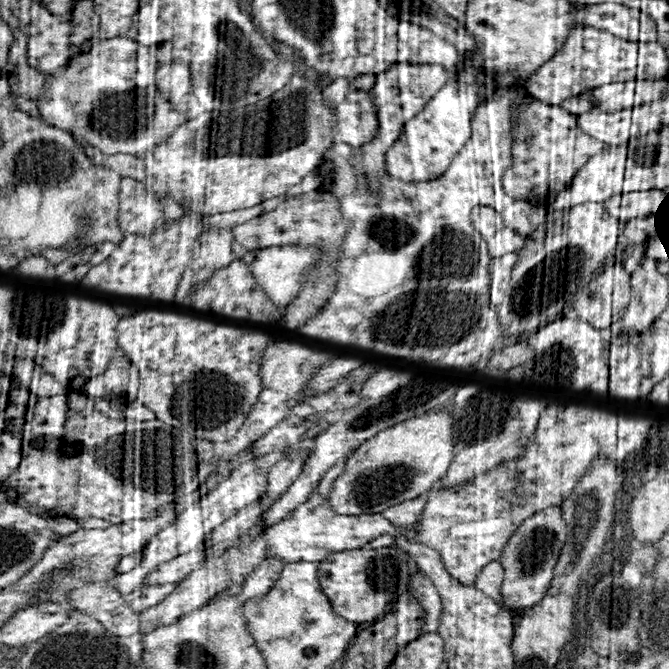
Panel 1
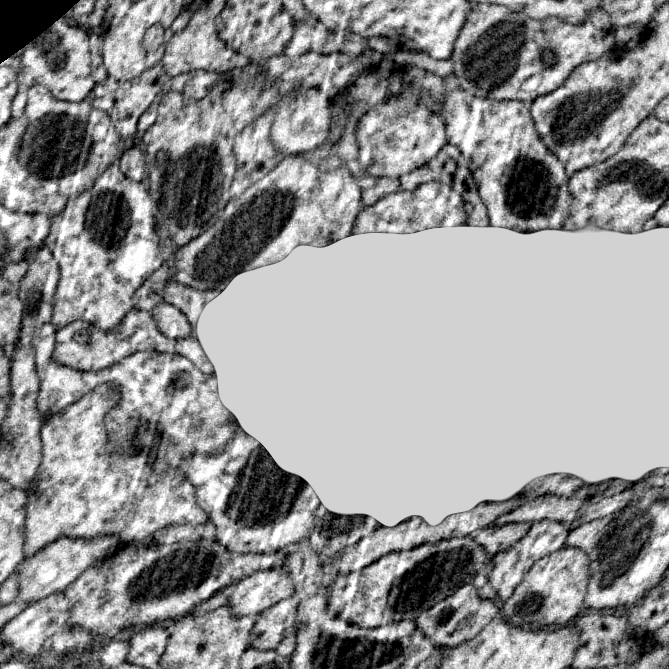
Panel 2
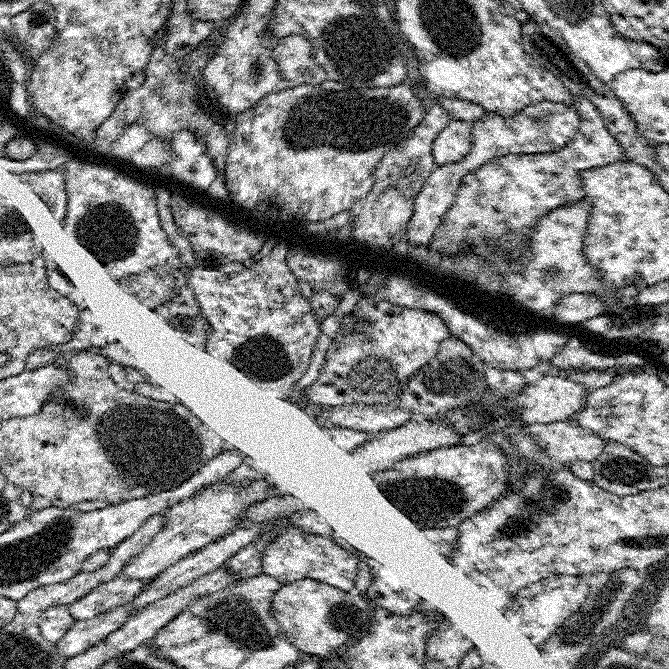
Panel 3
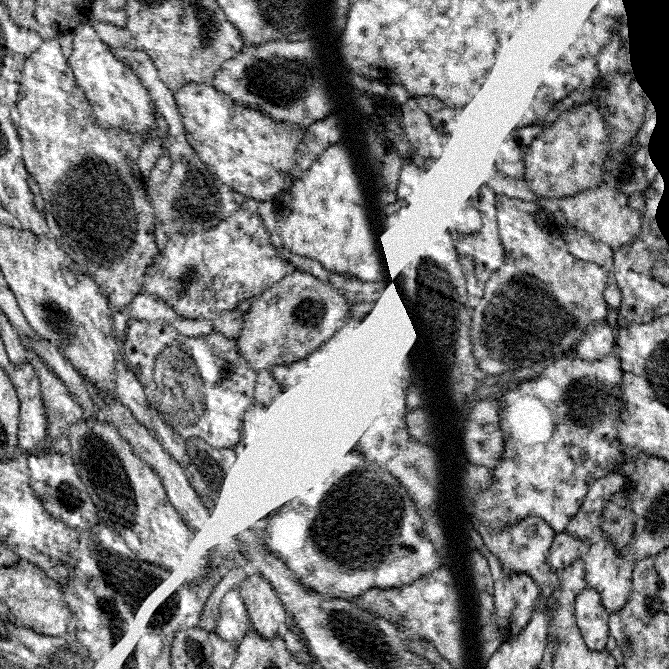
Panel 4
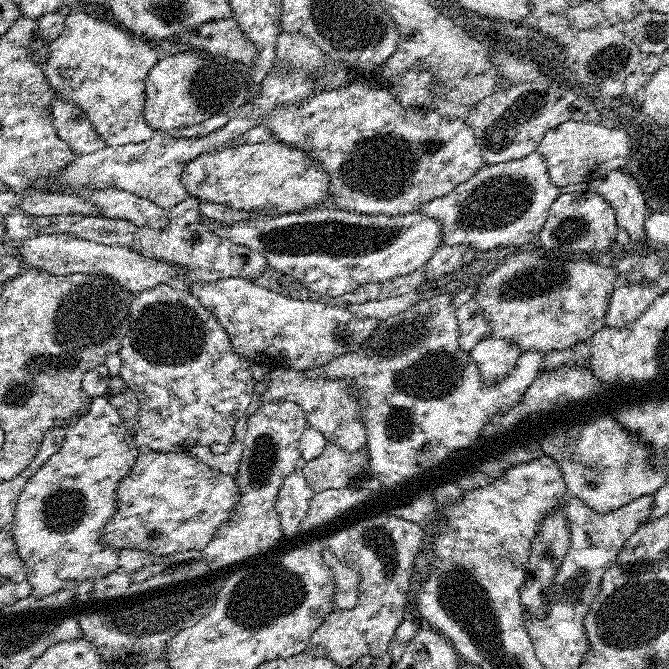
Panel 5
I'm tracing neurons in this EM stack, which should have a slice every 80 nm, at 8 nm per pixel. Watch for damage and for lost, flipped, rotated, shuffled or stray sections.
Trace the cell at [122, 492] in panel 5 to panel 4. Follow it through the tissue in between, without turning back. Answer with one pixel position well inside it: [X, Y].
[337, 212]

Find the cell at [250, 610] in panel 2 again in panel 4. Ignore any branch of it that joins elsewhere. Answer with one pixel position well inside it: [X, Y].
[266, 615]

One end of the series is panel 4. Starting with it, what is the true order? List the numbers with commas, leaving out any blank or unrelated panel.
4, 2, 3, 1, 5

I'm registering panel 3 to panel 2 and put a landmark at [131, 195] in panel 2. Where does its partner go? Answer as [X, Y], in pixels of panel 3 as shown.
[411, 14]

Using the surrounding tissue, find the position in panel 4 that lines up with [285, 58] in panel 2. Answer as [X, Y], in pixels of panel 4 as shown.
[509, 177]

